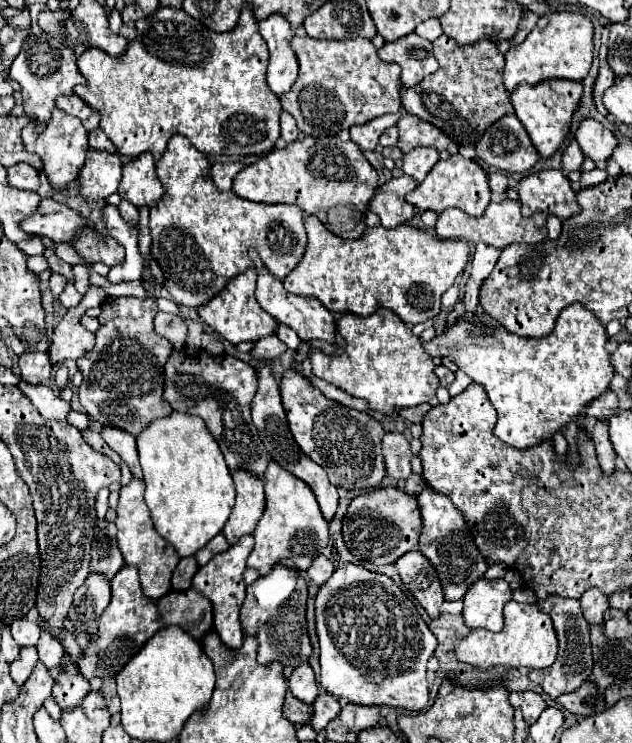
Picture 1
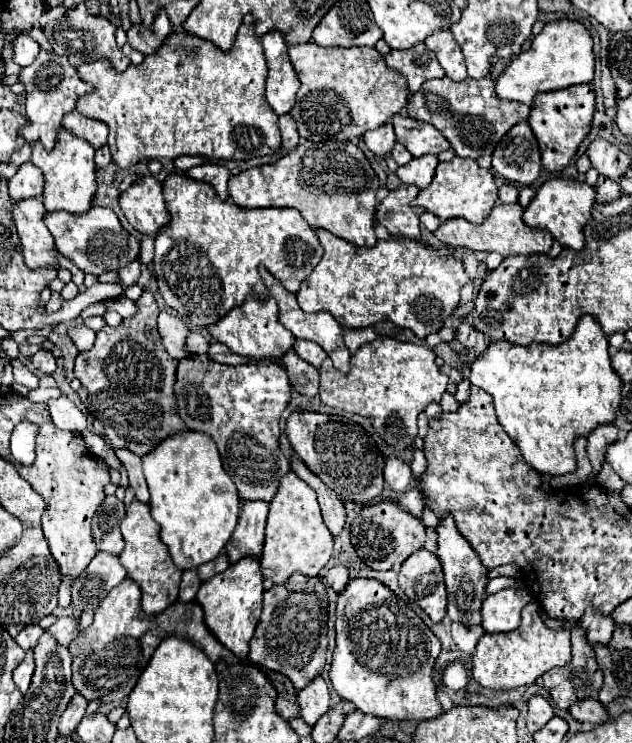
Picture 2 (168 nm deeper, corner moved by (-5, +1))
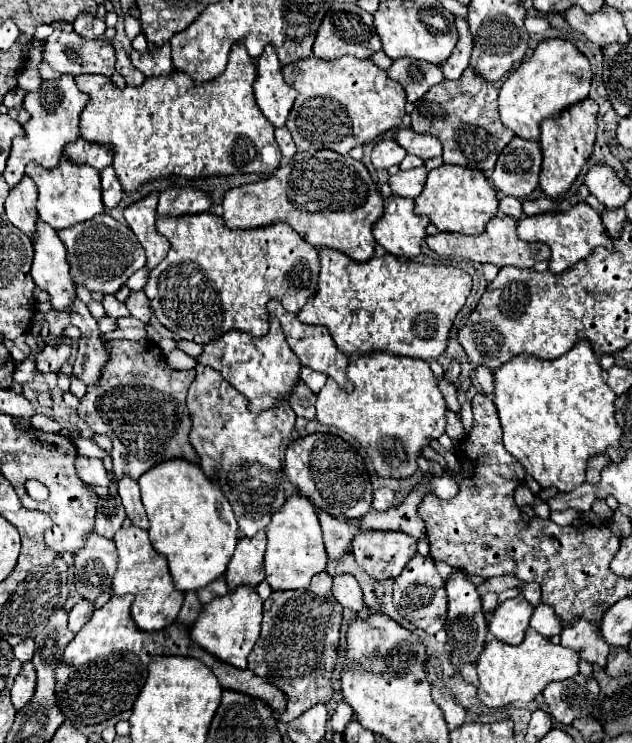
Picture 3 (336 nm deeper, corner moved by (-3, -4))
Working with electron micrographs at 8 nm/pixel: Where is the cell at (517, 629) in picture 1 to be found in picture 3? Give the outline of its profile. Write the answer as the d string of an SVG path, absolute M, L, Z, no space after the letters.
M528 627L520 645L508 645L490 639L476 661L478 667L478 701L486 707L504 707L514 701L532 701L552 681L564 681L578 673L578 655L562 645L554 645L538 631Z

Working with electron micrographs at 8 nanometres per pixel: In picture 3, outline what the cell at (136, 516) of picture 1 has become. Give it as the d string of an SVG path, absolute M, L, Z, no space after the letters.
M136 525L122 527L120 531L116 531L114 543L118 549L118 571L112 579L112 589L116 595L126 595L126 593L134 595L134 603L130 609L134 623L142 631L158 631L170 625L178 617L184 593L176 591L170 571L168 571L168 563L150 545L148 531Z

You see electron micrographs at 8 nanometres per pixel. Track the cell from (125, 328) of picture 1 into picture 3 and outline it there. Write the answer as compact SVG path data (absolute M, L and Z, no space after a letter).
M148 339L108 341L112 359L104 365L100 383L90 385L80 399L78 415L94 433L112 439L114 473L138 479L160 461L184 457L198 463L198 455L188 441L190 417L186 409L186 391L194 379L194 369L176 371L166 365L162 349Z

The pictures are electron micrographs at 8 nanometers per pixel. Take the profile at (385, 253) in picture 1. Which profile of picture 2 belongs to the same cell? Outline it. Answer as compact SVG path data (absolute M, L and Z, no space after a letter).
M316 230L316 234L324 248L324 256L296 294L298 306L304 312L330 312L344 328L368 328L378 322L392 322L412 330L418 338L426 338L428 334L436 334L444 326L444 320L452 316L460 302L460 290L470 280L460 260L438 250L428 250L422 242L390 238L378 240L374 248L358 248L326 230Z

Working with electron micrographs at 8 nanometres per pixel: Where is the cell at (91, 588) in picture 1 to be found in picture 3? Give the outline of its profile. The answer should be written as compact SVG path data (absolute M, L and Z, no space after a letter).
M90 533L86 547L74 557L74 587L82 599L96 599L102 593L112 595L112 575L118 567L118 555L112 541Z

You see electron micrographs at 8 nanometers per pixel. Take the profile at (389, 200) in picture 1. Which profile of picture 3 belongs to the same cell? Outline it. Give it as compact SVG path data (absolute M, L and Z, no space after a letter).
M388 197L384 201L384 215L372 227L376 241L400 259L414 259L420 255L420 243L426 237L428 217L414 213L414 201L406 197Z

